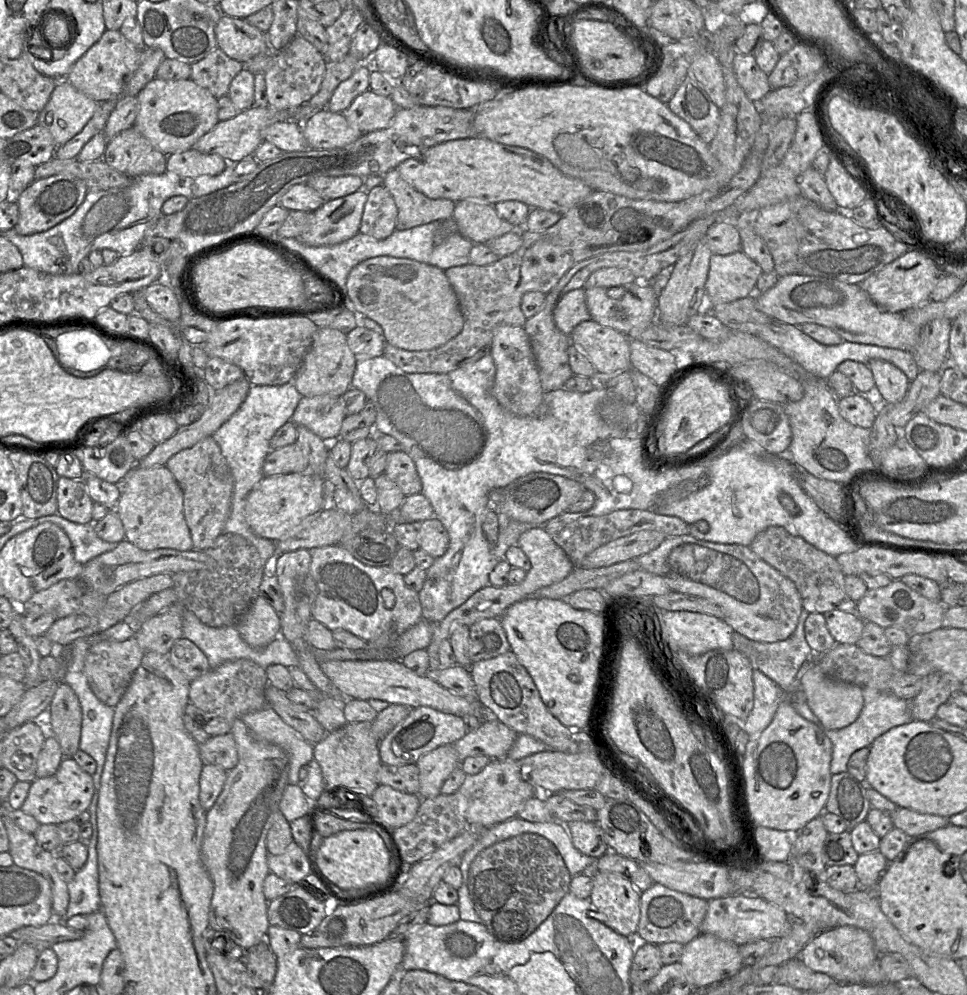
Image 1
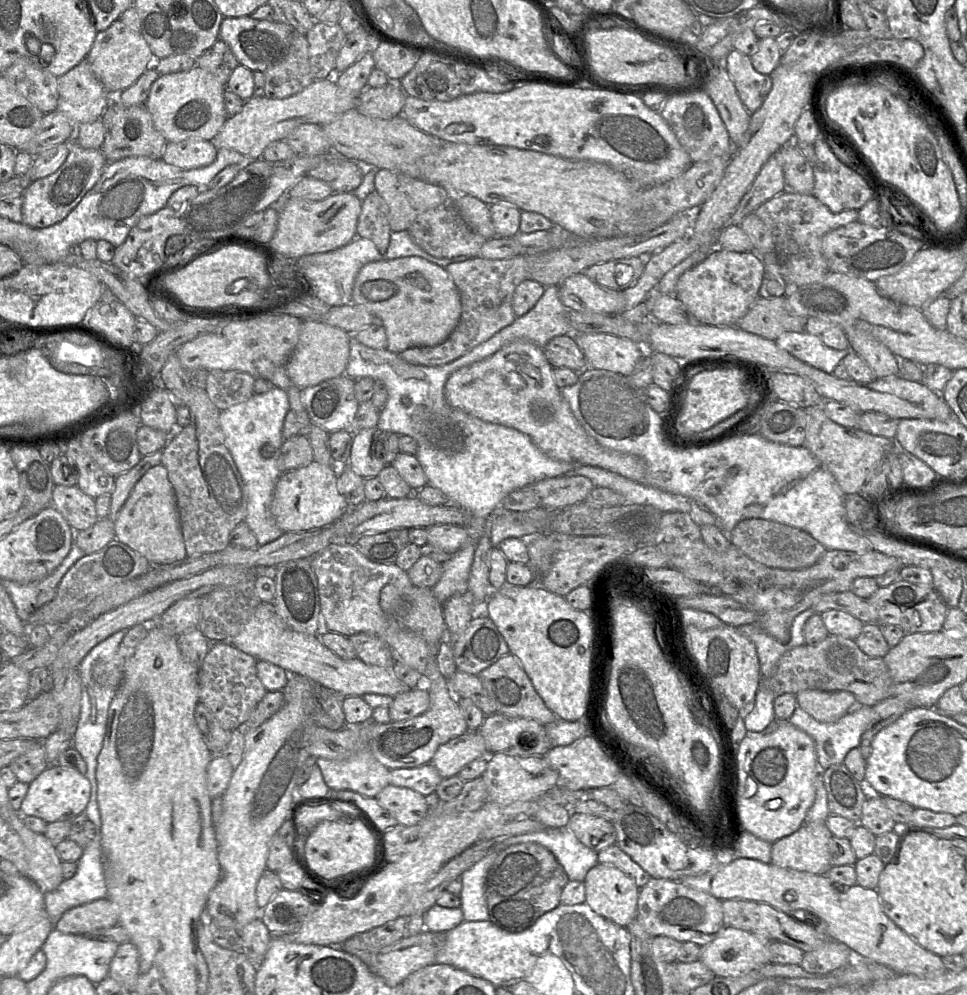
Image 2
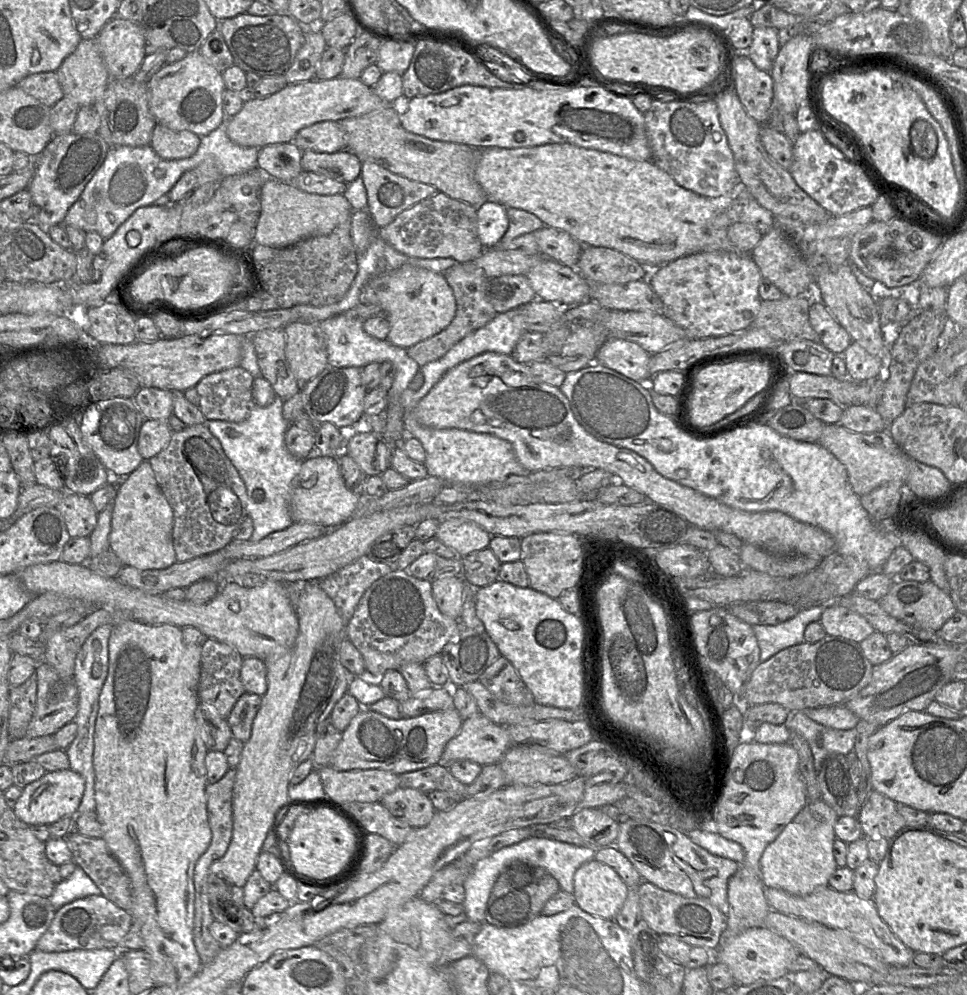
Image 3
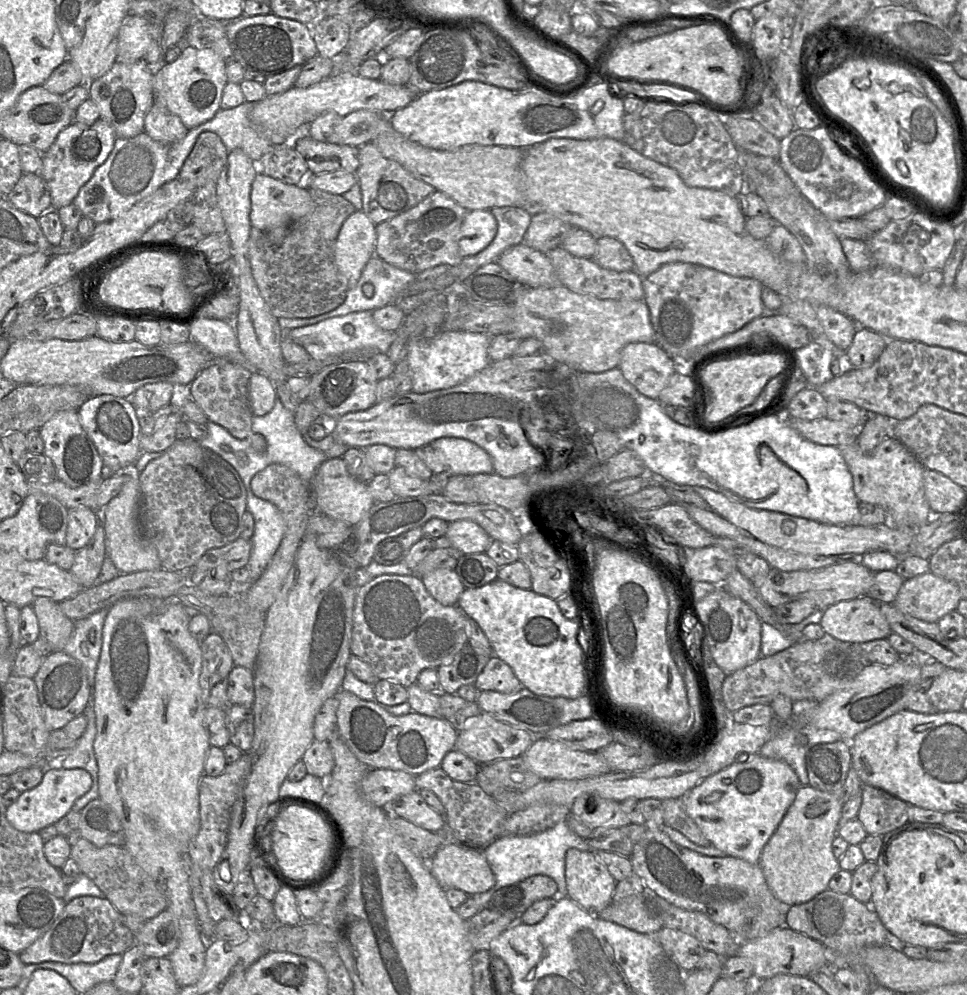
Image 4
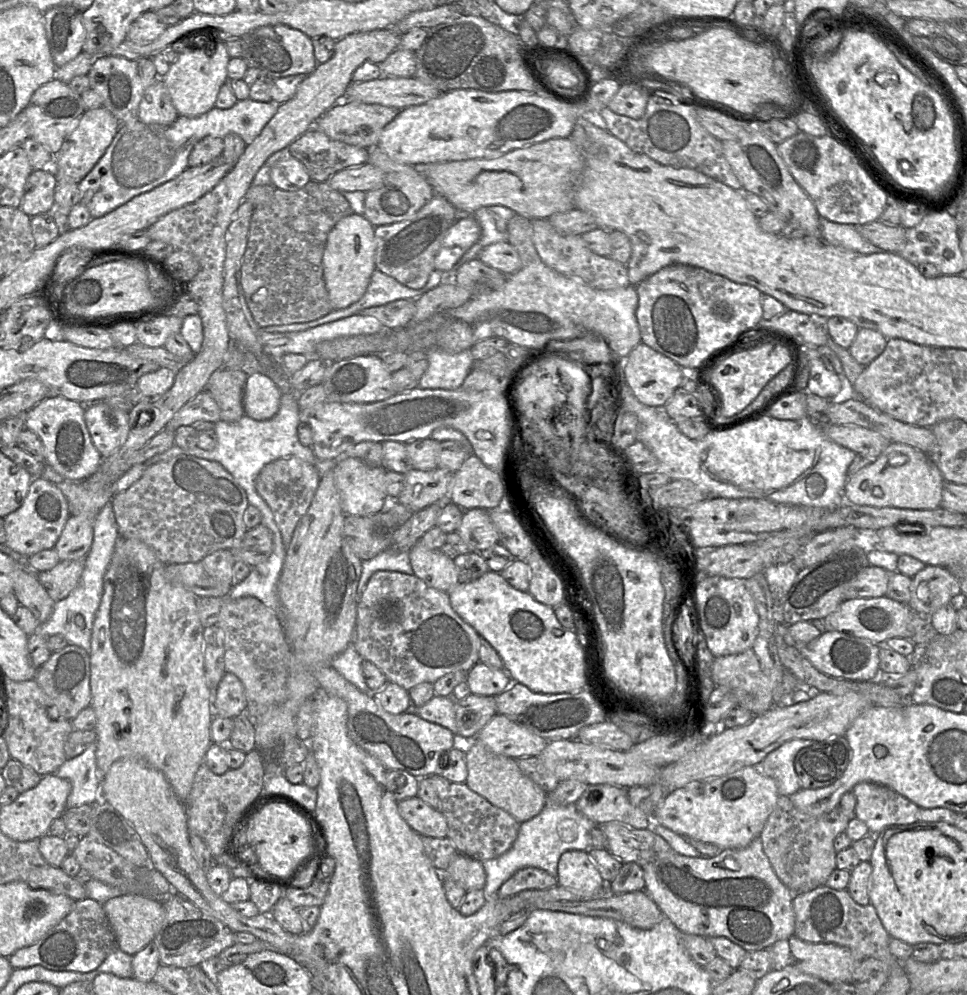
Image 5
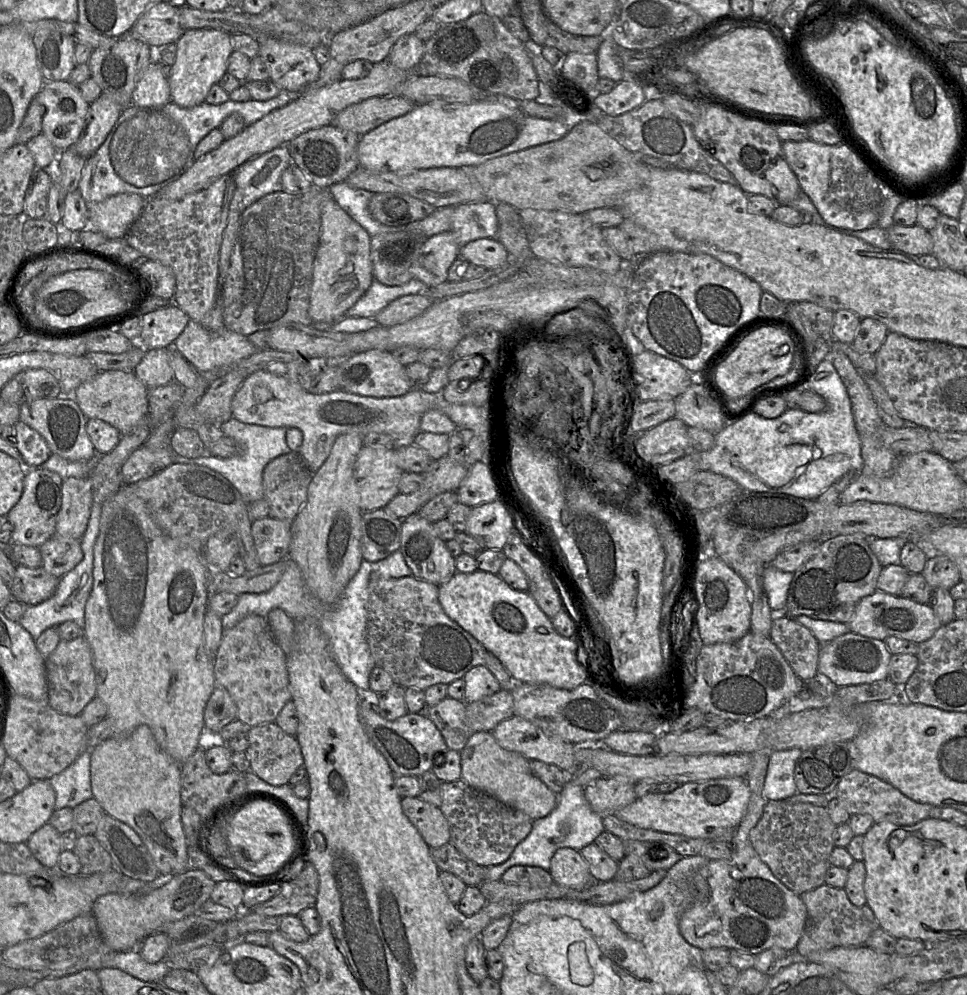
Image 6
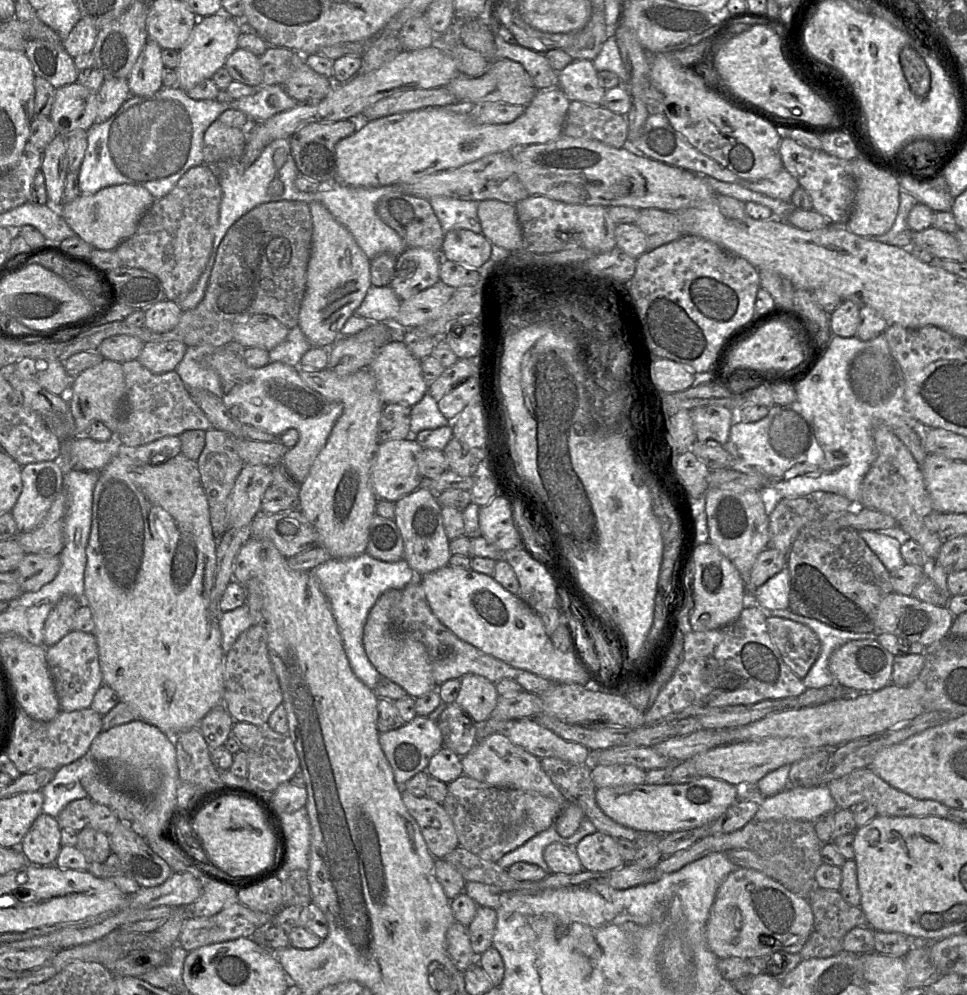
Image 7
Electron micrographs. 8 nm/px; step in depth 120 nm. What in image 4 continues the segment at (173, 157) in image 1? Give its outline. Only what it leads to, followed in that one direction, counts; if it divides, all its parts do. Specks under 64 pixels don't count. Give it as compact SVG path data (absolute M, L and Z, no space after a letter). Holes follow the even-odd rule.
M155 100L144 120L144 132L162 144L181 141L189 129L178 116L172 114L160 101Z

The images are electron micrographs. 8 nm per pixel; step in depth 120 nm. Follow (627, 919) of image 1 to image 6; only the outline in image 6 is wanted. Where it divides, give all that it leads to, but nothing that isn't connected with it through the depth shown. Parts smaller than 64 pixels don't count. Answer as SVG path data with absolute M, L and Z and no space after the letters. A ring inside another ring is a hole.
M572 848L556 850L549 872L555 883L570 889L583 889L592 882L588 863L580 851Z

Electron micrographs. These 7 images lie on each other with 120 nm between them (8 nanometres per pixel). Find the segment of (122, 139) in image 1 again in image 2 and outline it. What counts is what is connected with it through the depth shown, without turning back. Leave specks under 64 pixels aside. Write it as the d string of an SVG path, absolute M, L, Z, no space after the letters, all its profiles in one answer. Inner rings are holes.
M113 99L103 112L101 120L105 127L105 137L101 150L107 163L137 156L162 159L167 141L154 126L145 104L126 107Z

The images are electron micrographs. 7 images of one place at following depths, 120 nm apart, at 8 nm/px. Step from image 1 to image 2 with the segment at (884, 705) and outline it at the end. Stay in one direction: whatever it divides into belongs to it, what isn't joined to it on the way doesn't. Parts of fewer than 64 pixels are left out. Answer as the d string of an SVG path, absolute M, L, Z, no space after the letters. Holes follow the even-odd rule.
M864 705L852 713L845 714L834 723L822 723L797 706L788 721L814 740L817 761L822 769L827 769L832 765L843 763L846 754L851 749L859 748L862 735L872 719L872 713L872 707Z

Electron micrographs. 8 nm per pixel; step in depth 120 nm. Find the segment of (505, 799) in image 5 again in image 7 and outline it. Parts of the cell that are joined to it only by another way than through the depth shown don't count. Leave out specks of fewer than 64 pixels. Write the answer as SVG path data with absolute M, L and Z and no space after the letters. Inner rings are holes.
M494 733L479 740L461 758L463 774L486 784L523 791L536 792L557 801L562 807L567 803L541 767L540 759L511 742L505 733Z

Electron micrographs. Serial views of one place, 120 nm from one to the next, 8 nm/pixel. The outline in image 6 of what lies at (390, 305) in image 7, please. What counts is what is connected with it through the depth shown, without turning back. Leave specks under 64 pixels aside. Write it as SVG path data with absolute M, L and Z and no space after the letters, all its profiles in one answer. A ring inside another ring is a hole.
M411 279L400 286L387 286L379 281L373 281L366 293L346 313L346 317L374 318L381 310L396 299L413 294L427 292L424 283Z

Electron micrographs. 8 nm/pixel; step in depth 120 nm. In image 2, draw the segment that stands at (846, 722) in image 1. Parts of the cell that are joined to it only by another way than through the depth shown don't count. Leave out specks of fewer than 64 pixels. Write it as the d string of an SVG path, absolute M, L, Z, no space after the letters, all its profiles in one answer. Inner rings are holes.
M804 690L796 697L798 706L822 723L838 721L856 702L854 694L848 691Z

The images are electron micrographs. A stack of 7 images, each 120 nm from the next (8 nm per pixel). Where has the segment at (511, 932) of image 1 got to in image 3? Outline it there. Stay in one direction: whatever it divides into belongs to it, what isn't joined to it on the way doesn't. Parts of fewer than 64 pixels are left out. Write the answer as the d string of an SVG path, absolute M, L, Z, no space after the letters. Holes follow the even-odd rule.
M513 863L497 878L485 910L485 922L500 928L514 928L541 914L545 903L560 890L558 881L545 869Z

